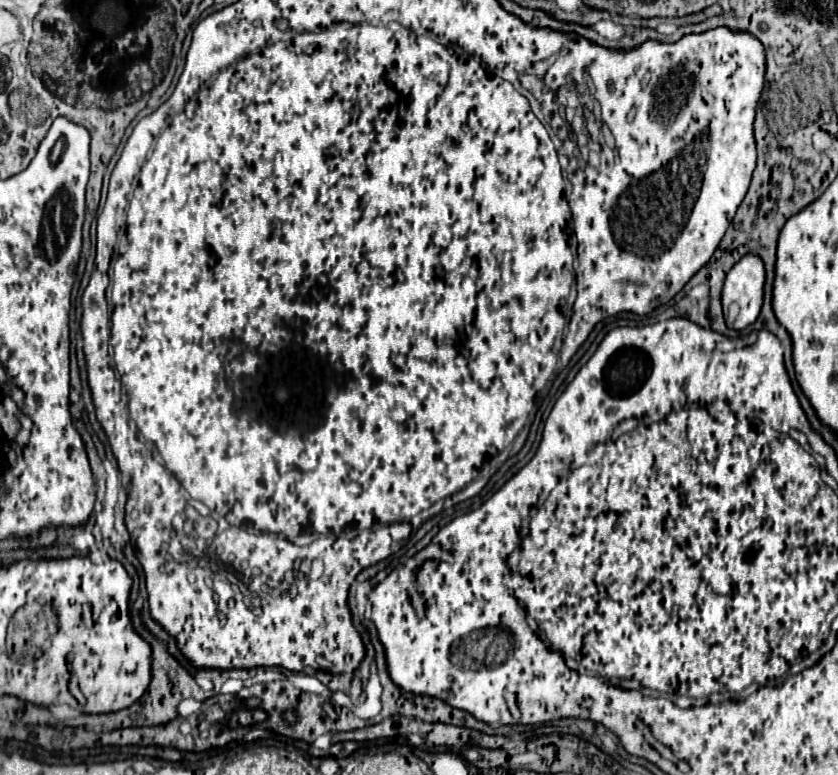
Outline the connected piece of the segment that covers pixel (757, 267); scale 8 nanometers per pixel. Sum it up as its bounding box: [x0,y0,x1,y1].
[723,255,765,329]

